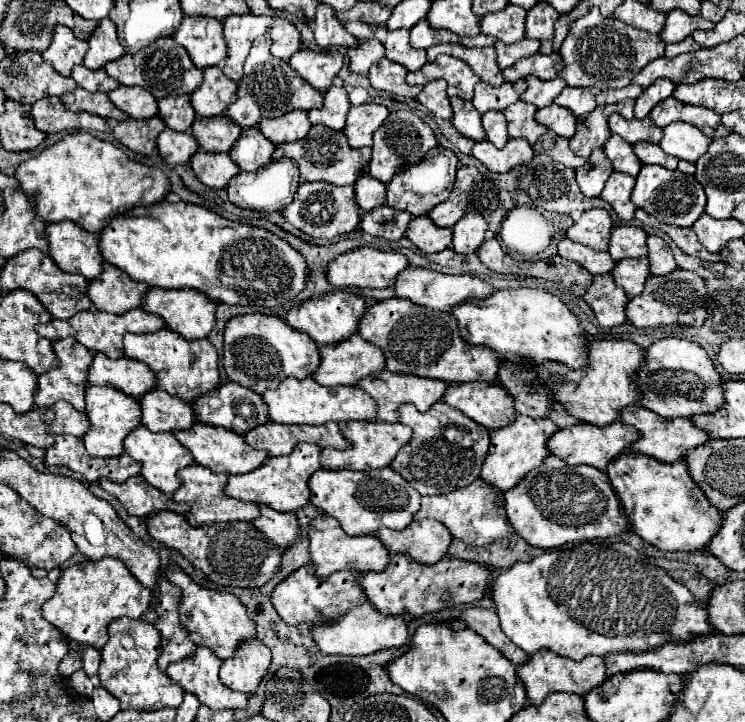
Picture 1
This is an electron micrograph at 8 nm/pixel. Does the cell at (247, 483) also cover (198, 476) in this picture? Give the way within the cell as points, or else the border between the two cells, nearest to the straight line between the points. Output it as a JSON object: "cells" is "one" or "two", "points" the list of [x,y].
{"cells":"two","points":[[229,475],[225,493],[232,498],[259,505]]}

